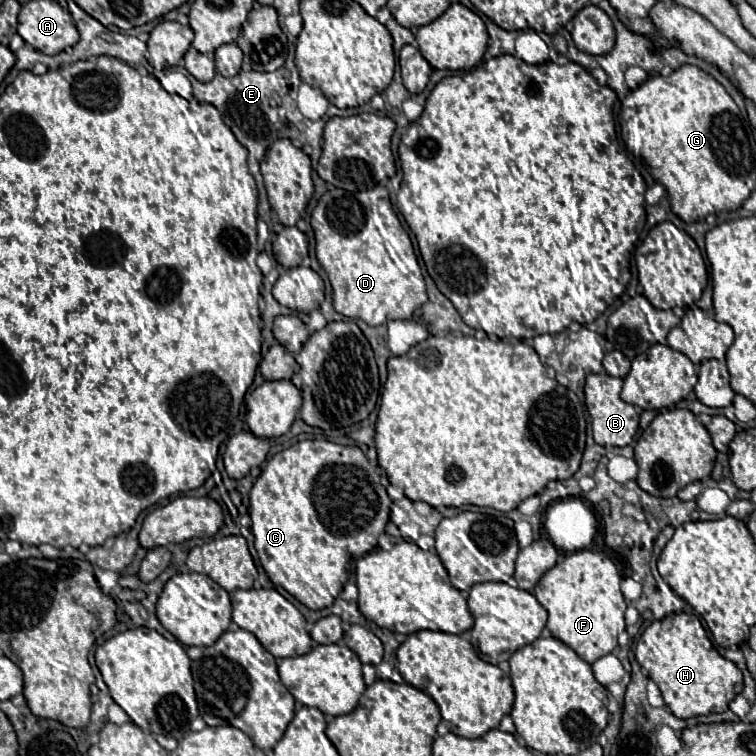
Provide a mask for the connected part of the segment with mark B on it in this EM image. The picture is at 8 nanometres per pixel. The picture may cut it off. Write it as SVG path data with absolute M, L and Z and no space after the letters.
M589 374L585 380L585 406L591 416L591 428L593 438L599 446L611 448L611 446L629 446L633 442L633 436L639 428L639 412L633 404L627 404L621 400L621 378L613 378L609 374Z

